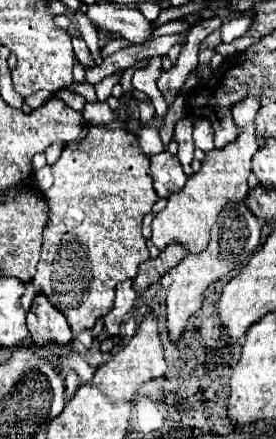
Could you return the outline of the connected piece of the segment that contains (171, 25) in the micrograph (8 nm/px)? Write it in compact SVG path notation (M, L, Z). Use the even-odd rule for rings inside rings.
M179 20L171 21L161 25L159 28L158 27L155 28L149 40L151 40L151 38L156 38L162 35L183 32L183 30L190 30L192 27L193 25L187 24L186 22L183 22L183 21L179 21Z

